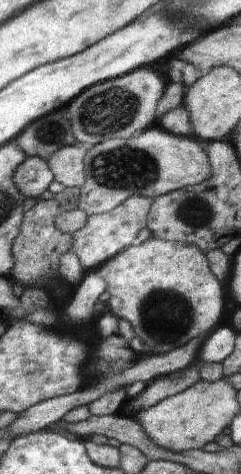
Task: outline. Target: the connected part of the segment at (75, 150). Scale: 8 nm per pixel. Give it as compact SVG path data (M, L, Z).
M78 142L64 145L50 155L48 163L54 170L56 181L65 187L80 187L86 180L85 155L88 147Z

